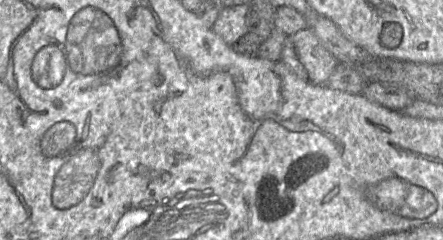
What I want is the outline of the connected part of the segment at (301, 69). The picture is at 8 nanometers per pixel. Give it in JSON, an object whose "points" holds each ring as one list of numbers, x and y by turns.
{"points":[[308,27,287,35,280,59,306,82,323,85,338,61]]}

